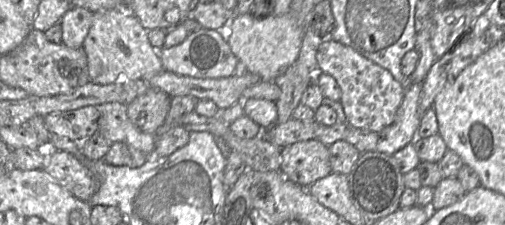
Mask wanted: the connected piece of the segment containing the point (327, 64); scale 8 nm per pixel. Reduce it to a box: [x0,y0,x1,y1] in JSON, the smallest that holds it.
[316,39,406,133]

